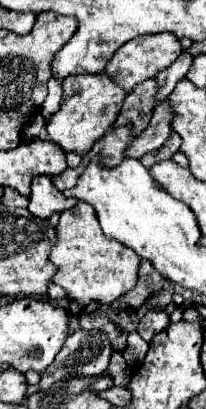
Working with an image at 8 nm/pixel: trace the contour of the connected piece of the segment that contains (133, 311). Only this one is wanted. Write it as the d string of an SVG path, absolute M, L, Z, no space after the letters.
M141 259L137 285L135 285L131 291L127 291L121 299L113 301L113 305L91 303L89 307L85 307L85 309L79 313L79 321L81 321L81 327L83 327L83 329L99 329L99 331L105 331L105 335L109 335L109 341L113 341L115 351L123 351L123 349L127 347L127 335L137 329L139 319L141 319L147 311L163 309L167 303L171 303L171 295L173 295L171 283L169 283L165 277L161 277L161 273L157 273L157 269L155 269L149 261Z

